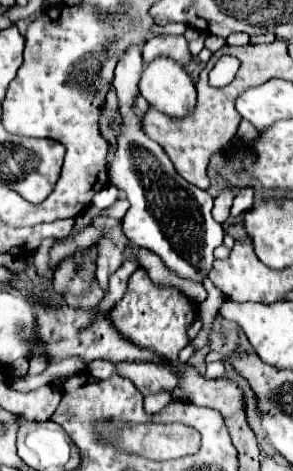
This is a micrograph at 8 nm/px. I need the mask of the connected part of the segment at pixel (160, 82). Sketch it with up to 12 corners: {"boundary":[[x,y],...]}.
{"boundary":[[172,58],[144,66],[140,94],[174,118],[196,106],[196,84]]}

